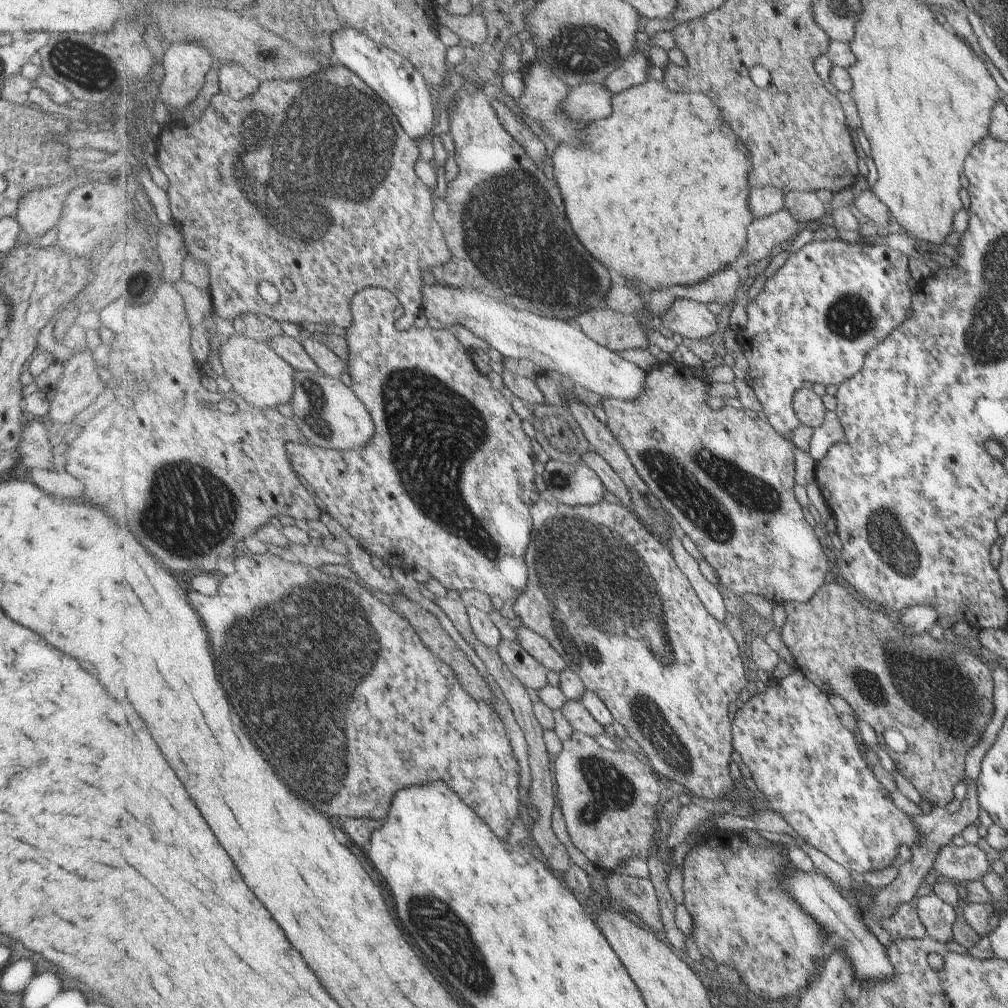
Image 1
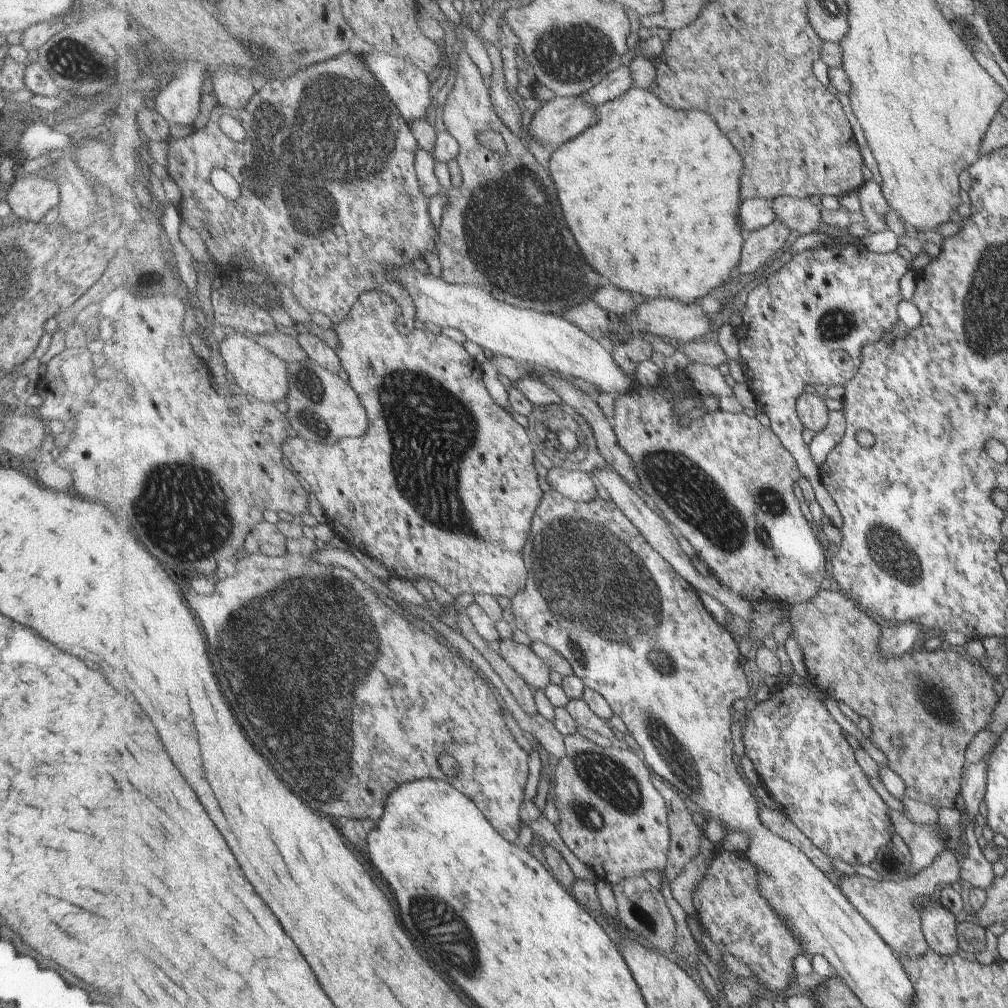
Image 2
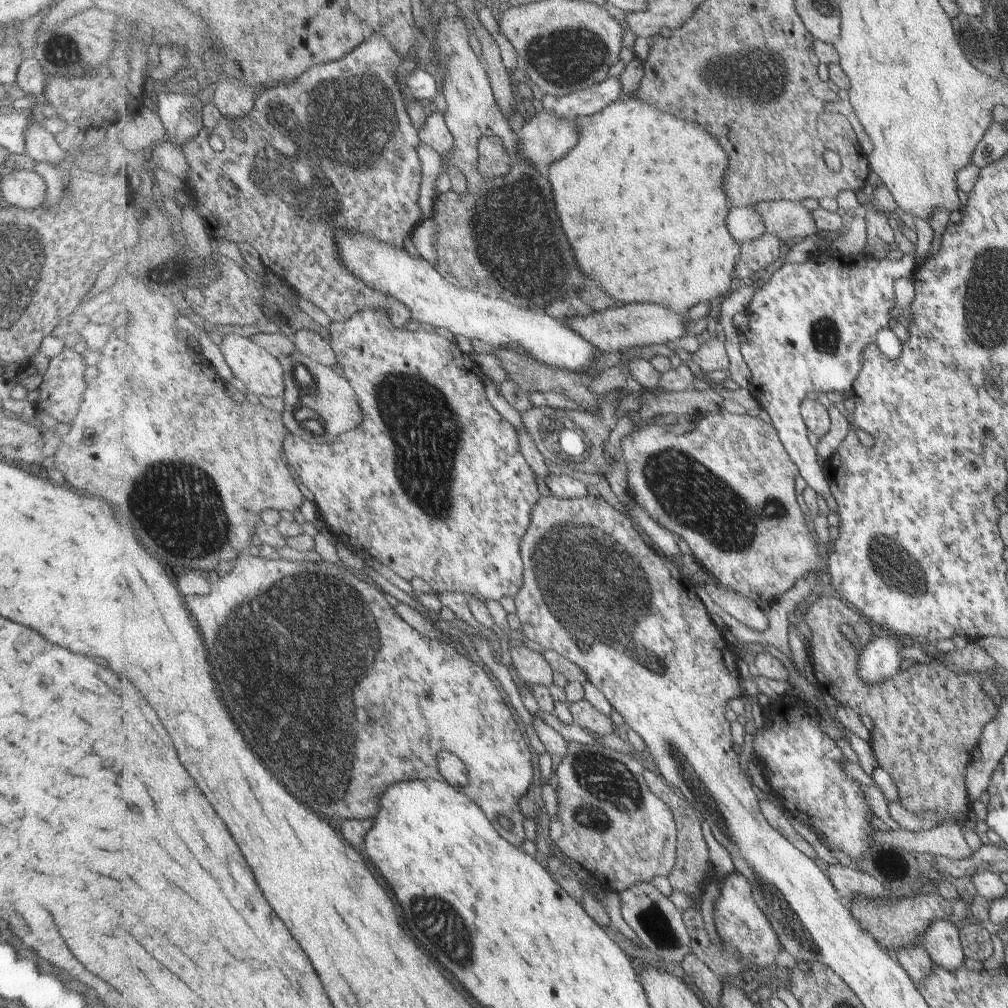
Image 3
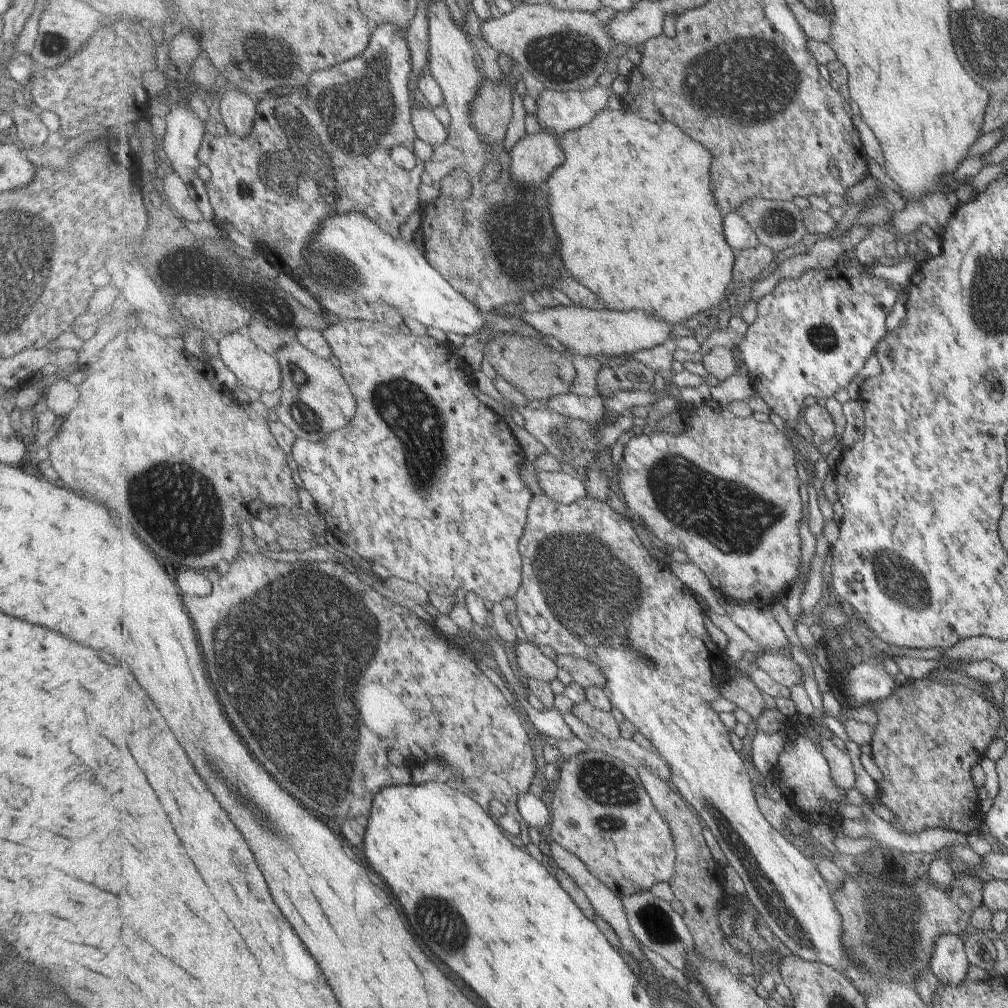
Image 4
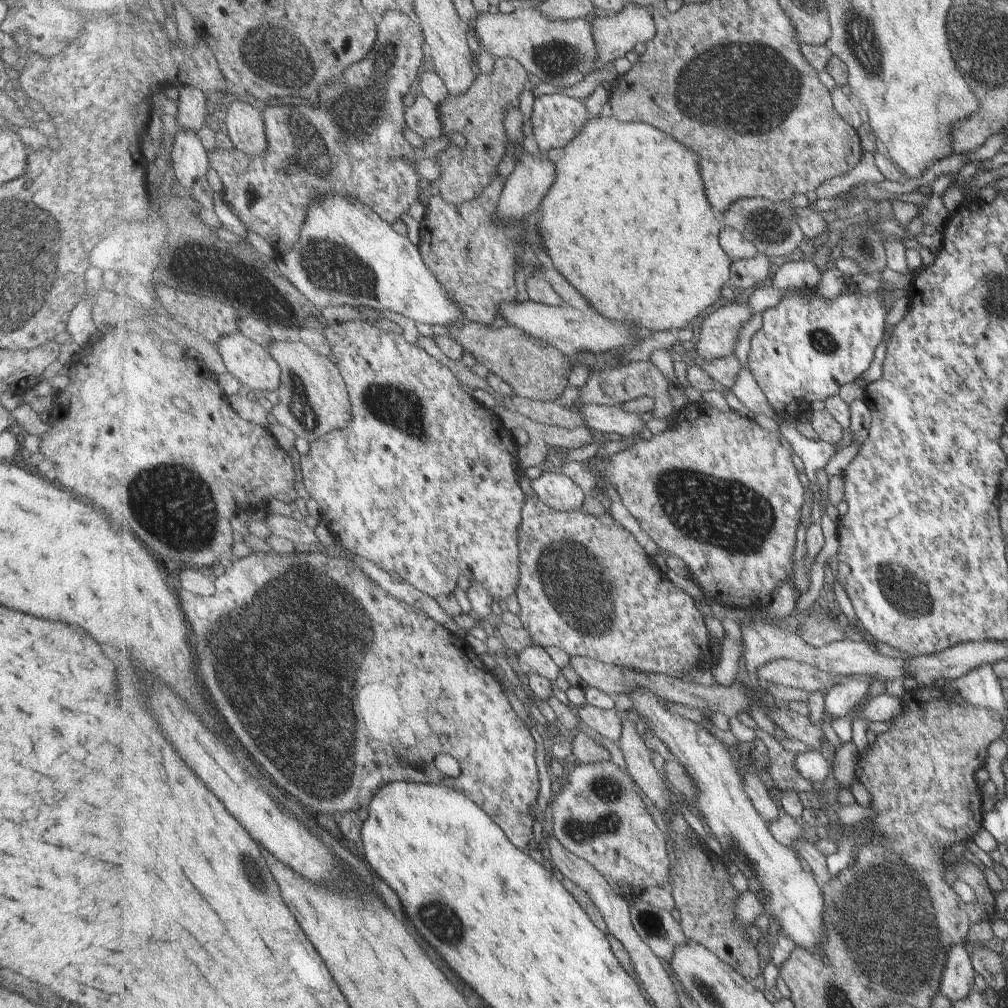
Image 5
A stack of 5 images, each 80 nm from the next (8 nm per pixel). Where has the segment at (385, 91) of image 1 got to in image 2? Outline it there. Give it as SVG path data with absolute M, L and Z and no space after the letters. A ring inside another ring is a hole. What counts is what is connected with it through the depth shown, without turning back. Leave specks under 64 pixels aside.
M371 46L367 52L360 52L364 54L364 59L372 73L380 80L381 87L390 94L390 97L395 101L399 107L402 115L406 121L417 120L417 118L424 118L429 110L431 98L434 94L435 81L429 72L425 72L417 65L408 63L405 59L399 58L396 55L390 55L386 52L381 52Z

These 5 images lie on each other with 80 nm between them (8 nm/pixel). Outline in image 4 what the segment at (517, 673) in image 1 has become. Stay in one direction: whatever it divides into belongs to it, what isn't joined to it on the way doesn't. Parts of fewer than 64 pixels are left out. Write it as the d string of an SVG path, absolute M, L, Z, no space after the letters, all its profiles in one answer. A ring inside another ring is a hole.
M533 643L515 645L512 661L516 670L525 672L528 678L547 682L557 678L558 664Z

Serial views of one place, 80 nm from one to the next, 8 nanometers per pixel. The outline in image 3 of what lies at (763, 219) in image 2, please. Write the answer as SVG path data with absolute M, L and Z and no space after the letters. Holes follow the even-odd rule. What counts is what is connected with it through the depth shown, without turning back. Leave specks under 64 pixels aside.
M752 206L731 209L727 226L741 246L767 234L761 215Z

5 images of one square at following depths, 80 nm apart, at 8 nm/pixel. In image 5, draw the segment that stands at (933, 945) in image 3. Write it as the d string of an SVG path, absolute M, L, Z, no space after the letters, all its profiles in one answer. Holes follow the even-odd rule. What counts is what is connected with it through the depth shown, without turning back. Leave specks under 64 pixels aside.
M967 945L951 946L950 954L947 954L946 970L942 971L942 982L939 982L939 994L948 1003L965 999L972 992L973 972Z

